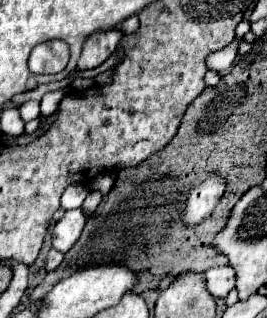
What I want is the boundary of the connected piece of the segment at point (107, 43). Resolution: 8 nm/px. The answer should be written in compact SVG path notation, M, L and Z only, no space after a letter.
M117 28L91 34L83 44L83 52L81 52L77 70L89 70L89 68L103 64L117 50L121 38L123 38L123 34Z

